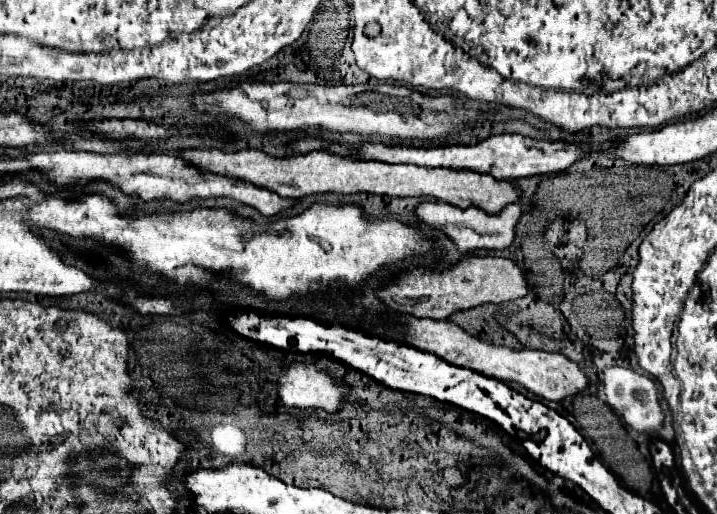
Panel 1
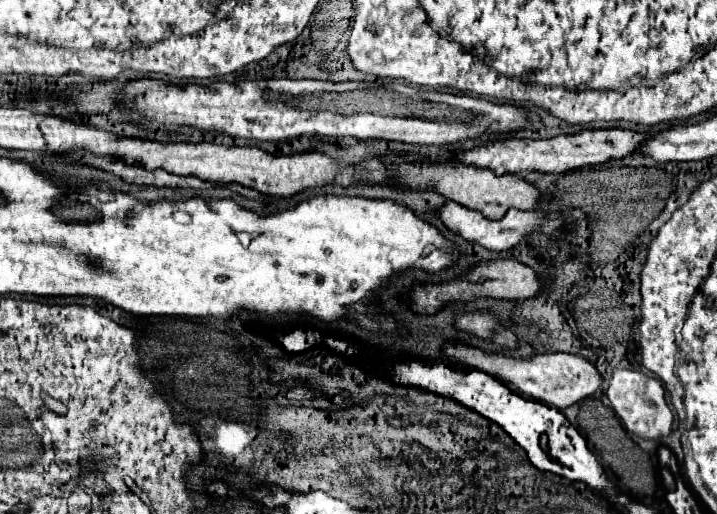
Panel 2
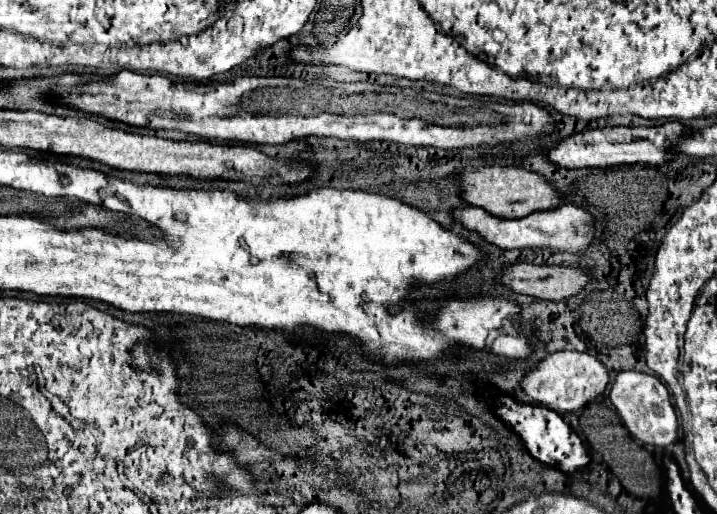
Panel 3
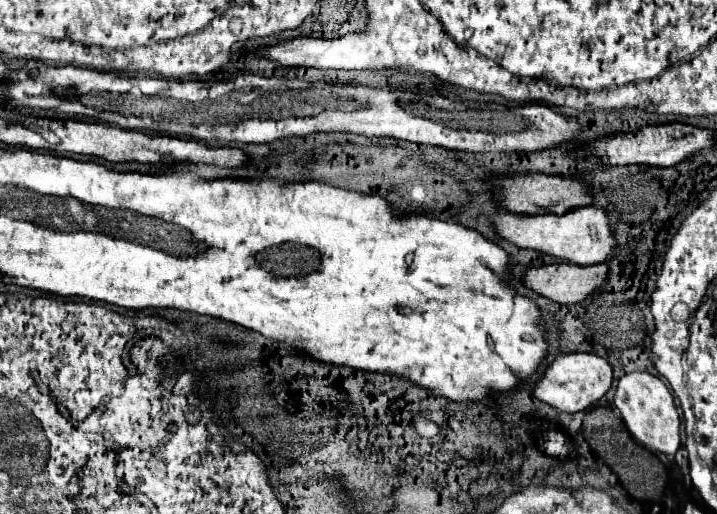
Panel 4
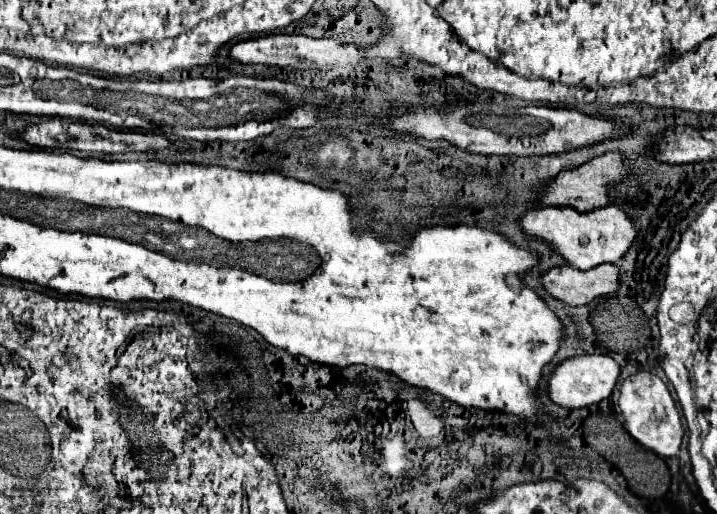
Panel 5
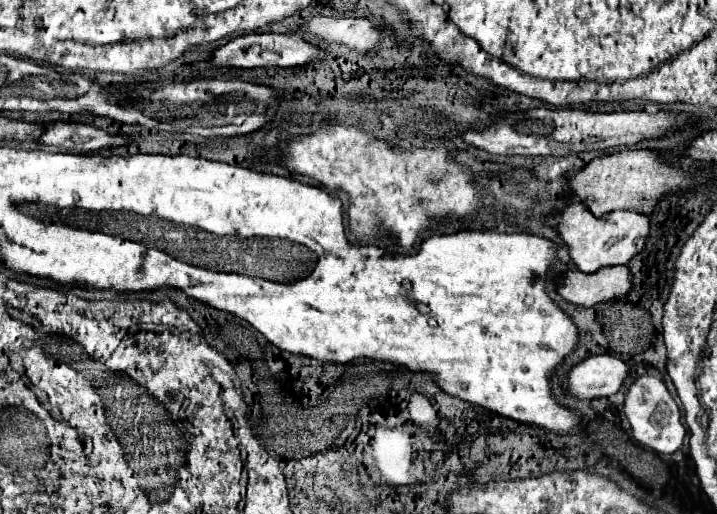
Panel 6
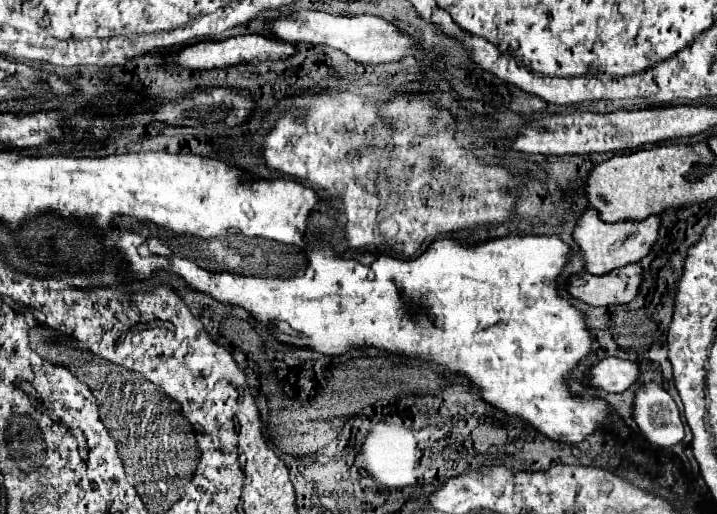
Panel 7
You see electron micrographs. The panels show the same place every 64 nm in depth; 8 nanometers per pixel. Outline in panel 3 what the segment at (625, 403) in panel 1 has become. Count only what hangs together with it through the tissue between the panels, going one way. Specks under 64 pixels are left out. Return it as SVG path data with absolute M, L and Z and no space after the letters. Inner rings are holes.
M618 372L612 390L610 390L610 400L614 408L618 410L624 426L630 430L630 434L652 446L668 448L670 444L676 442L676 430L678 430L678 418L676 412L670 404L670 394L664 382L656 376L644 374L644 372Z

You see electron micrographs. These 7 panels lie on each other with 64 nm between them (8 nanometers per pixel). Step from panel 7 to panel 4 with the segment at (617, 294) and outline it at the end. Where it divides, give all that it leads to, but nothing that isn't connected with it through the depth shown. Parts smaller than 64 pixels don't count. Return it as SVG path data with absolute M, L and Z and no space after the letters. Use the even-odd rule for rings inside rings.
M550 264L526 268L522 282L536 294L560 304L576 304L606 282L606 264Z

